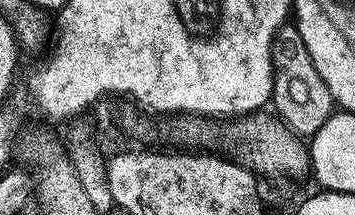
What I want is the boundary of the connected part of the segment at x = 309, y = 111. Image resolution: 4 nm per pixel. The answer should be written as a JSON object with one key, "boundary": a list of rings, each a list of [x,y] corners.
{"boundary":[[[288,22],[279,29],[275,36],[271,52],[271,65],[275,68],[275,84],[271,87],[271,100],[277,111],[278,119],[290,132],[300,138],[311,138],[324,126],[331,114],[336,111],[337,103],[329,86],[317,74],[317,66],[313,66],[313,58],[309,58],[309,50],[294,23]]]}

